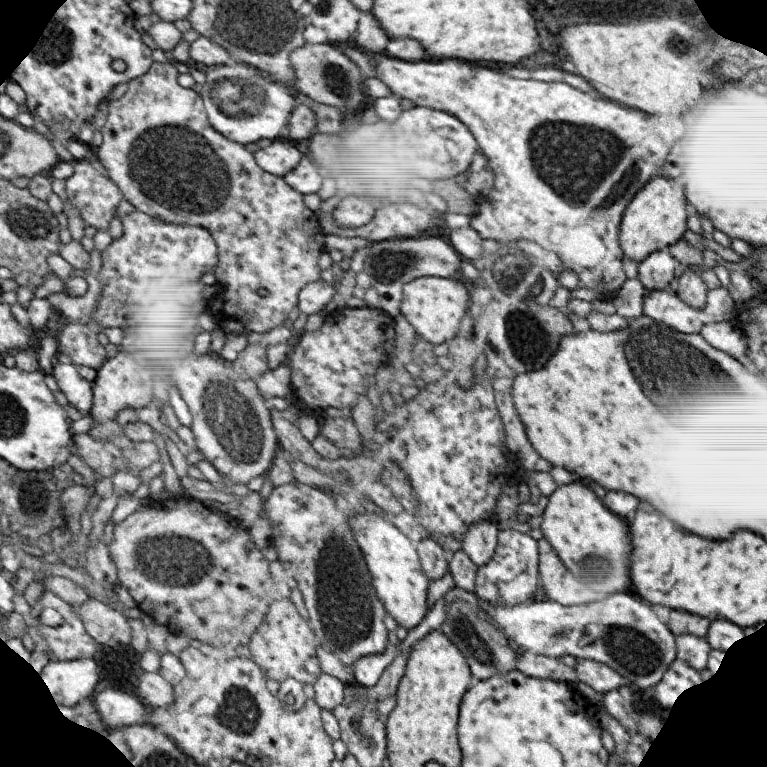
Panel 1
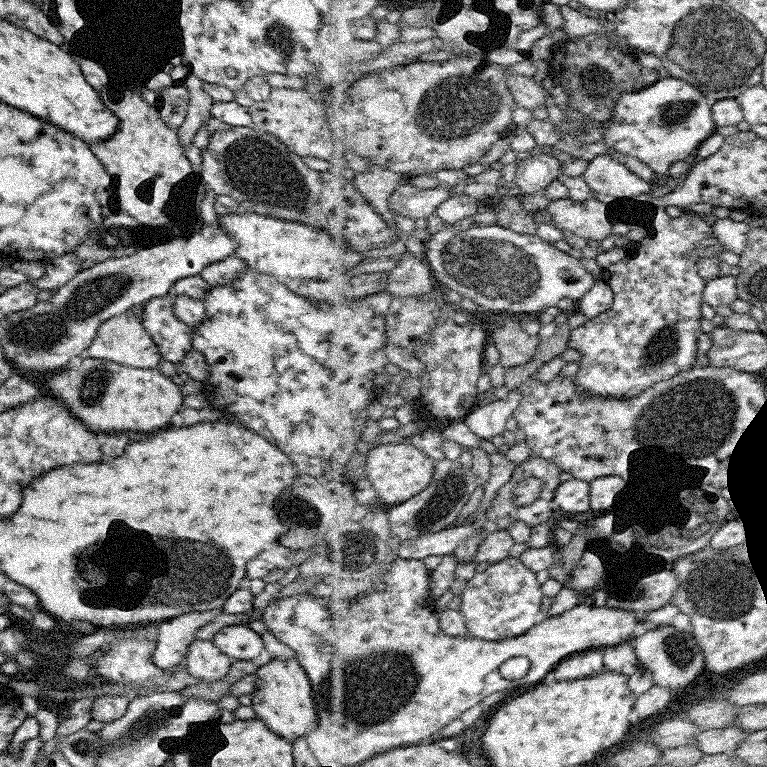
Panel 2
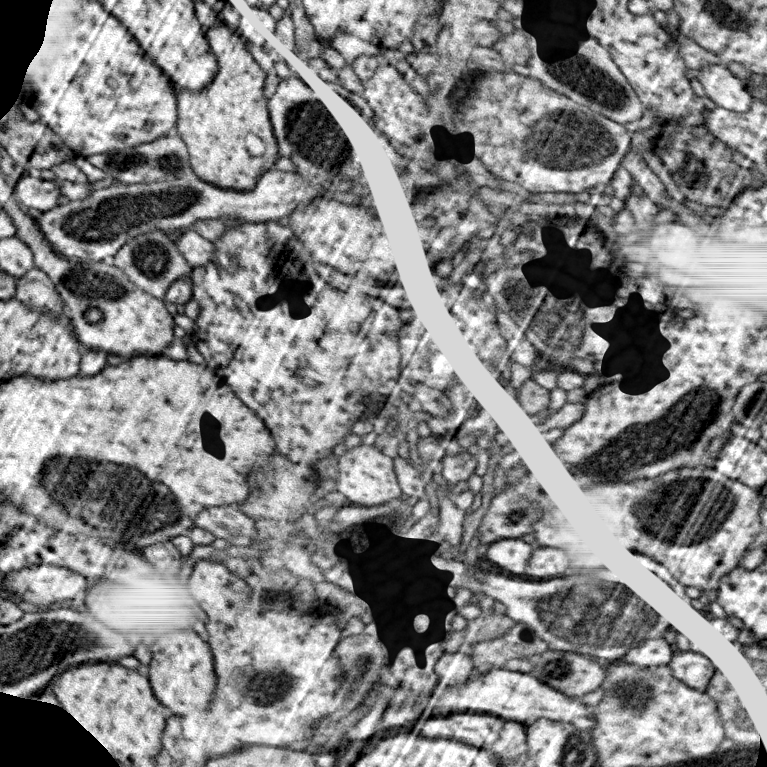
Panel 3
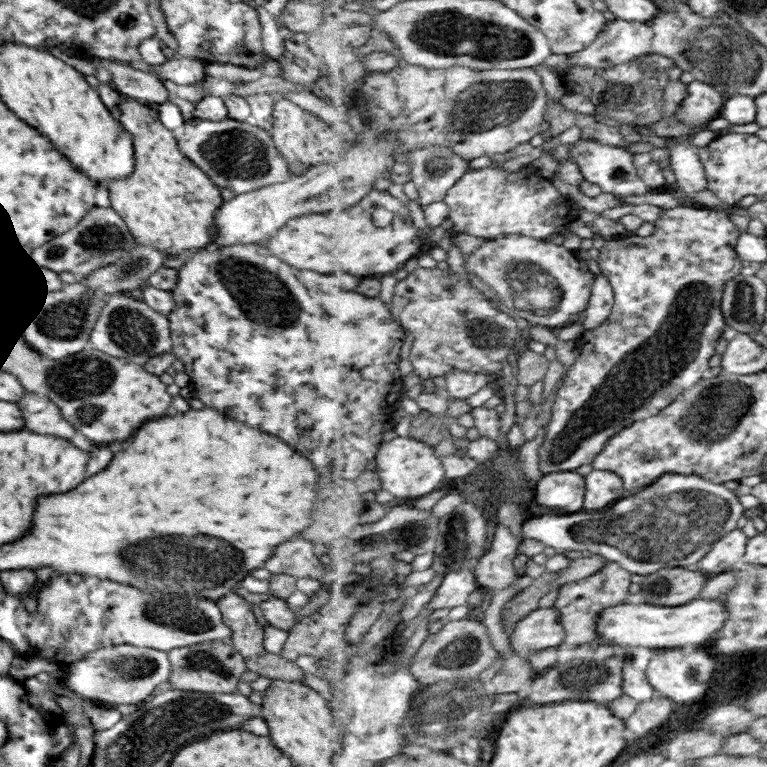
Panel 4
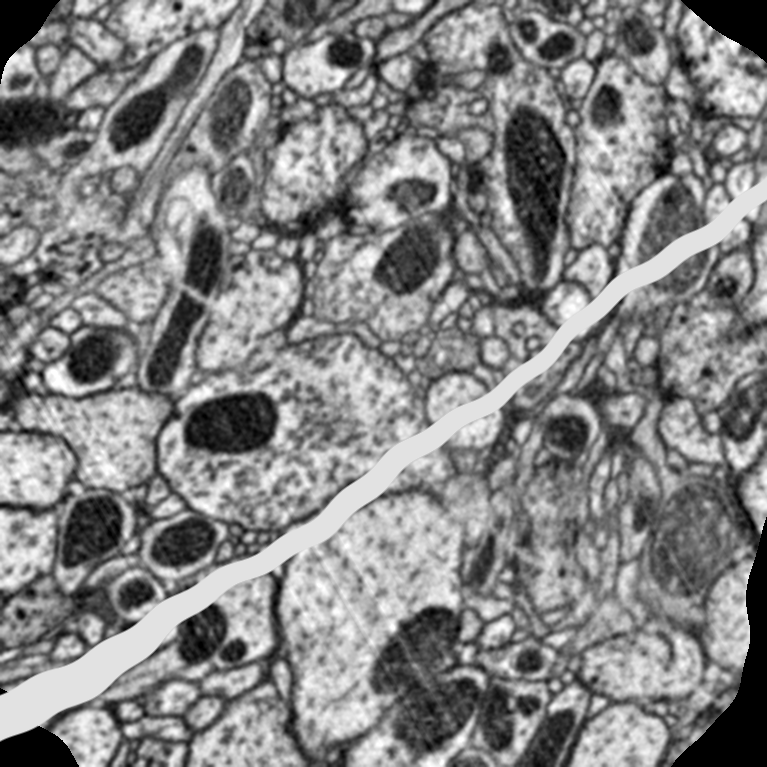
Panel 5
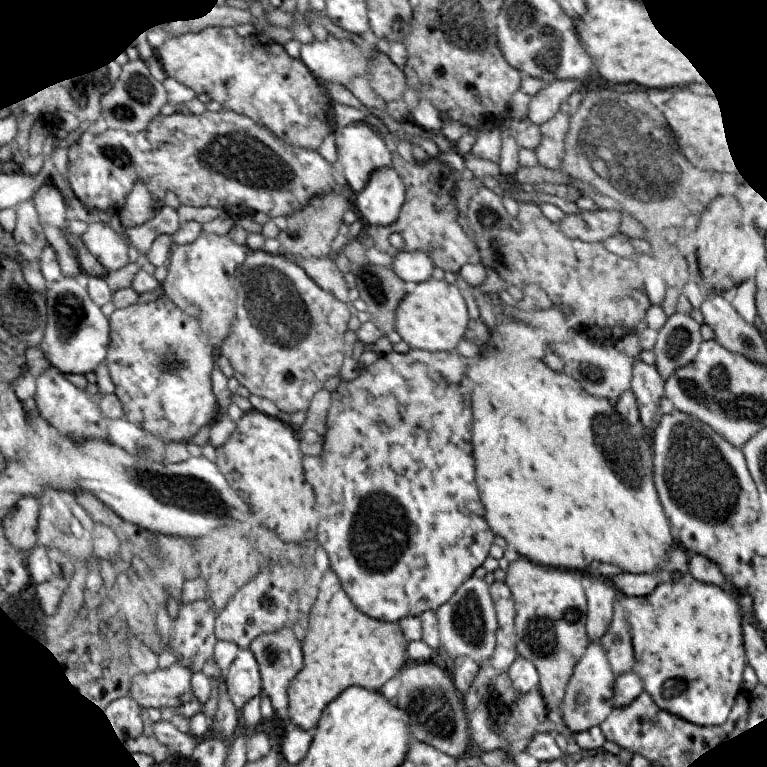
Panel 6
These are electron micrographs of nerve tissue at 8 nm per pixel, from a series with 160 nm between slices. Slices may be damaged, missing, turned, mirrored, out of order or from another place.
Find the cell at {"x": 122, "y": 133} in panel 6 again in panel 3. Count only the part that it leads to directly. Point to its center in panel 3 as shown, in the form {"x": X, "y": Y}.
{"x": 668, "y": 418}

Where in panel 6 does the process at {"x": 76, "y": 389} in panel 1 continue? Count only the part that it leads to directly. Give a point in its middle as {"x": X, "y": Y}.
{"x": 75, "y": 339}

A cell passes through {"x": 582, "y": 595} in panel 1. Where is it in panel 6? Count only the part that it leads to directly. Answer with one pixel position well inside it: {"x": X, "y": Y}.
{"x": 468, "y": 621}

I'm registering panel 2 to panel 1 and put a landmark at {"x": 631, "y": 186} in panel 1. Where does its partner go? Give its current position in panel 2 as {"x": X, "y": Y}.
{"x": 317, "y": 693}

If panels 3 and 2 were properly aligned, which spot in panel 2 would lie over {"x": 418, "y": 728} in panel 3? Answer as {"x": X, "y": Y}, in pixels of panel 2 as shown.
{"x": 535, "y": 688}

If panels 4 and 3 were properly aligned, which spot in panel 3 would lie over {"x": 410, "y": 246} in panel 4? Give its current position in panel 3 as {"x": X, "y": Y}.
{"x": 464, "y": 254}

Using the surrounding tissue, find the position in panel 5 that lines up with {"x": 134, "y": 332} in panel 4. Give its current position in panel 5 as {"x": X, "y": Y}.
{"x": 186, "y": 543}

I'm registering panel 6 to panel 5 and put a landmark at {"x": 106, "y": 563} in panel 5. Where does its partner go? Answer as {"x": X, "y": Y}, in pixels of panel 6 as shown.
{"x": 464, "y": 704}

